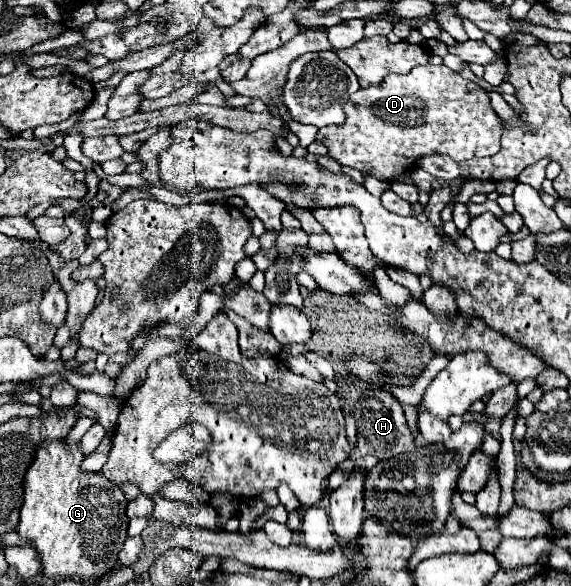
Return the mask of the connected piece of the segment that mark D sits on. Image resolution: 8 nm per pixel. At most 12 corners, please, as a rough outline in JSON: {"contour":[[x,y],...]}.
{"contour":[[445,65],[353,93],[333,159],[397,181],[501,149],[487,91]]}

